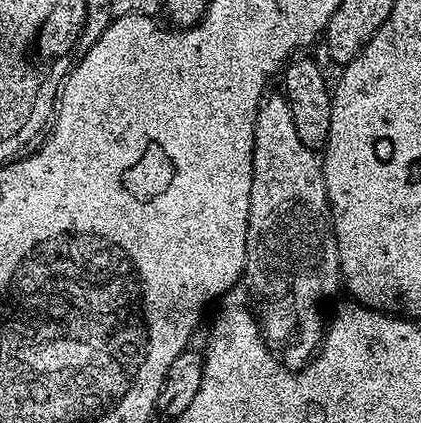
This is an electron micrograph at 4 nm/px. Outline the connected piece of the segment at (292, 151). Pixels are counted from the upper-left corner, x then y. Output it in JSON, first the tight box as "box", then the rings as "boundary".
{"box":[244,93,343,371],"boundary":[[[273,93],[267,94],[266,97],[263,98],[261,106],[257,111],[256,131],[254,132],[254,154],[252,155],[252,195],[250,196],[250,202],[248,203],[248,235],[246,236],[246,267],[244,270],[244,277],[247,282],[250,280],[250,285],[252,288],[254,288],[255,295],[259,297],[258,309],[256,305],[256,316],[260,322],[262,335],[266,339],[266,346],[270,348],[271,353],[273,353],[274,356],[277,357],[278,360],[281,361],[282,364],[285,365],[288,369],[297,371],[304,368],[306,365],[309,365],[312,358],[315,356],[315,354],[317,354],[322,344],[324,330],[328,325],[327,314],[326,317],[324,314],[322,314],[322,308],[325,307],[326,301],[332,300],[333,297],[337,295],[338,289],[340,293],[340,286],[343,284],[342,268],[340,267],[340,259],[338,258],[338,244],[334,238],[334,225],[330,221],[330,204],[328,203],[326,184],[324,183],[324,175],[322,174],[322,162],[320,160],[319,154],[315,152],[315,150],[304,147],[304,143],[300,143],[300,135],[296,135],[296,123],[292,123],[291,107],[287,103],[285,96],[280,93],[278,93],[278,95],[273,95]]]}

